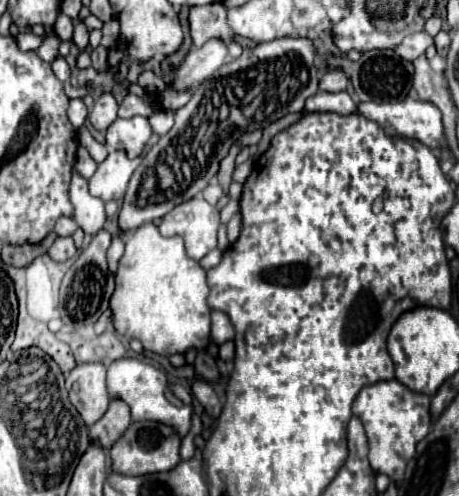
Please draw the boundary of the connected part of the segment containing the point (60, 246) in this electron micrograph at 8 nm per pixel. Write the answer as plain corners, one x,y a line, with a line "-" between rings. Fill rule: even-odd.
56,237
56,241
48,249
48,255
54,261
66,261
66,259
76,257
78,255
78,249
74,247
74,239
72,237

